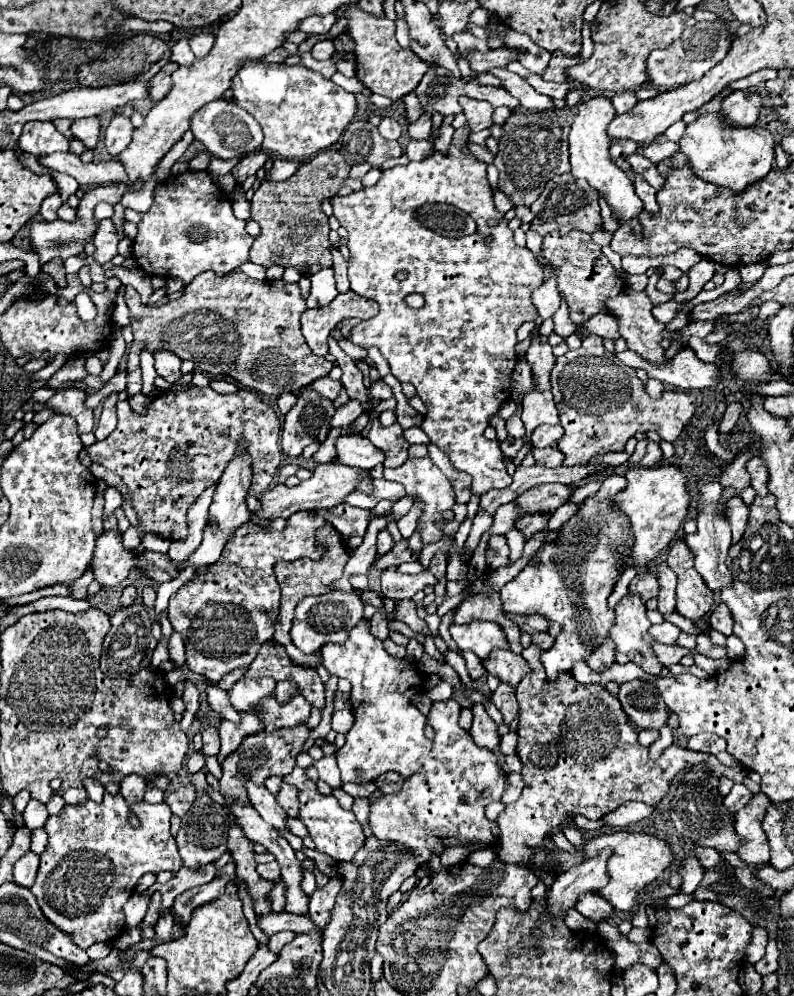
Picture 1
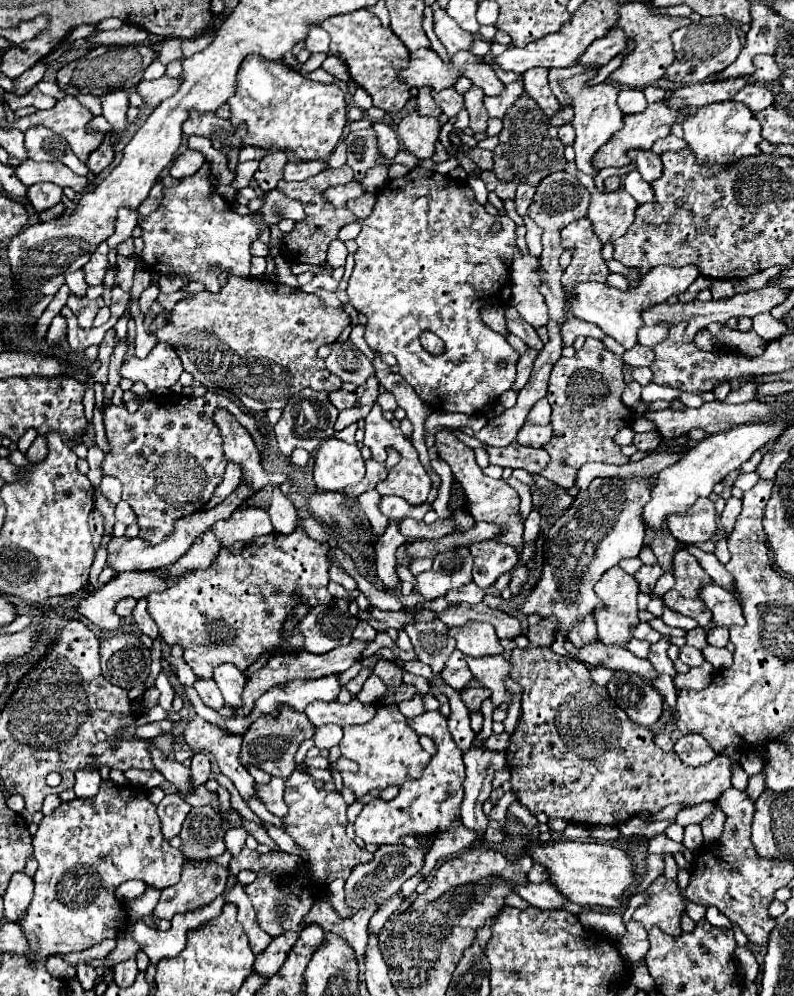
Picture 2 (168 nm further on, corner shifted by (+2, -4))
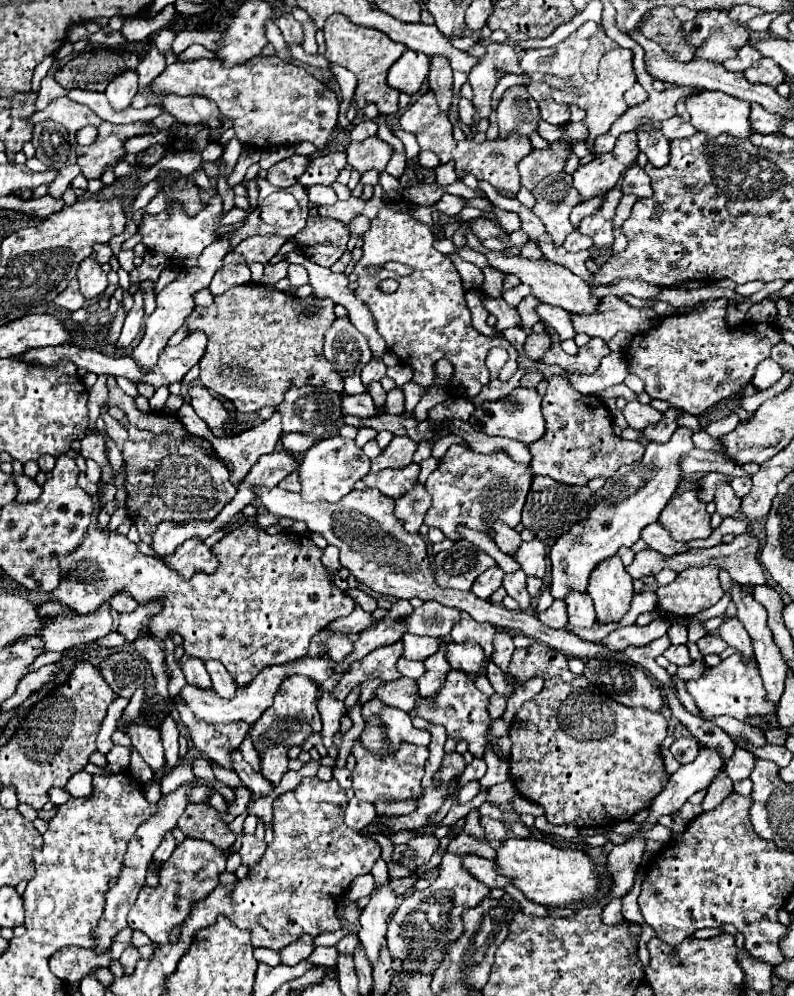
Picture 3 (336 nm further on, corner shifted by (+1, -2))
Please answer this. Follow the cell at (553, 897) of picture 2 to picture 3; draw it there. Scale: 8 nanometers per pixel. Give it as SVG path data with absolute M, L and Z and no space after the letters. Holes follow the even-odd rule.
M465 855L463 857L463 867L477 881L483 881L489 889L493 889L493 887L505 887L505 885L511 883L505 877L499 877L499 873L495 873L495 865L491 865L489 859L481 859L481 857L475 857L475 855Z

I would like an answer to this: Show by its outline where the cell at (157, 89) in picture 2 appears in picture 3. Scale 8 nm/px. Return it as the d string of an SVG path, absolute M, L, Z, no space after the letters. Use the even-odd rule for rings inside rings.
M253 57L235 67L225 67L223 61L217 59L177 61L153 79L153 91L163 95L203 95L213 99L221 115L233 121L239 141L259 149L311 141L319 151L323 151L337 125L339 113L339 101L333 89L305 69L285 63L279 57Z

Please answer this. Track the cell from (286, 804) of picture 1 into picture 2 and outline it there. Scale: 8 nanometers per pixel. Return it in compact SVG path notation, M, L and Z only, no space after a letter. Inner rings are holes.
M272 777L272 781L268 785L256 785L258 787L258 795L262 795L262 803L268 807L268 811L272 811L274 815L288 815L288 805L284 801L285 781L279 777Z

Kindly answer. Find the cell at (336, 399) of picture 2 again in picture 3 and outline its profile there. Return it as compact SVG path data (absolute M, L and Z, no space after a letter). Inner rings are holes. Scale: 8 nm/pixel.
M369 393L345 395L341 409L343 409L343 415L355 415L355 417L373 417L385 411L385 407L373 405L373 399Z

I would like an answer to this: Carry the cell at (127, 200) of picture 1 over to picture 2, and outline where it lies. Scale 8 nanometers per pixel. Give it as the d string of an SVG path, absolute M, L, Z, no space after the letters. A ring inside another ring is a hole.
M122 209L118 211L118 223L116 223L116 231L106 239L106 243L110 247L116 247L118 243L126 241L128 237L132 237L132 229L138 225L138 219L140 219L140 213L134 211L134 209Z

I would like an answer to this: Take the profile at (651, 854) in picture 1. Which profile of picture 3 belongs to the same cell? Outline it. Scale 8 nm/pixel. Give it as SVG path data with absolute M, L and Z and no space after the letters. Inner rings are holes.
M507 839L497 849L497 873L509 877L511 883L533 903L545 907L565 907L595 895L599 881L591 859L583 851L557 849L537 839Z

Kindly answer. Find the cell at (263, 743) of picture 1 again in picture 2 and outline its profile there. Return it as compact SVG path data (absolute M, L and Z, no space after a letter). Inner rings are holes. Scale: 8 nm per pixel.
M280 707L280 713L276 719L262 717L258 719L258 723L252 723L252 727L244 733L244 743L238 759L244 767L256 765L262 771L268 771L272 777L286 779L296 767L294 755L300 743L310 739L312 735L314 735L314 725L306 719L306 713L296 713L296 711L290 711L288 707Z

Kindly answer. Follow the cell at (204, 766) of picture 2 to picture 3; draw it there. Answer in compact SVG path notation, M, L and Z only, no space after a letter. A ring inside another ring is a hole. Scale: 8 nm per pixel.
M185 783L175 793L167 795L167 797L161 797L159 803L157 803L157 813L153 813L143 825L139 825L137 833L129 841L127 853L125 853L125 859L123 859L121 875L117 879L117 885L113 889L109 889L109 893L107 893L107 899L105 899L107 903L105 903L103 915L101 915L99 925L95 927L95 933L93 933L93 939L95 939L93 951L95 953L107 953L111 949L111 941L113 941L115 933L119 933L121 929L127 927L127 913L129 913L131 905L135 903L135 897L137 897L139 889L145 885L145 873L147 873L147 865L151 863L151 855L157 849L159 841L165 837L165 833L171 831L173 827L177 827L177 819L183 813L183 809L187 807L187 793L189 791L191 791L191 785Z

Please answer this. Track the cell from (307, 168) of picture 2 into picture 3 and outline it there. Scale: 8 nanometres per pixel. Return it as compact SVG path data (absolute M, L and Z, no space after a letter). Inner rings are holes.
M327 153L327 155L319 155L315 157L309 167L307 173L303 173L303 177L299 179L301 185L333 185L337 181L337 175L341 173L341 169L345 169L347 165L347 155L345 153Z

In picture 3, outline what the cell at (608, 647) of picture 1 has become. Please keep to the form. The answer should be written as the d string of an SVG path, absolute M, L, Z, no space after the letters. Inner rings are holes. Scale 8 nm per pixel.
M569 591L565 597L567 603L567 615L569 623L575 627L591 627L595 623L595 611L593 601L587 593L581 591Z

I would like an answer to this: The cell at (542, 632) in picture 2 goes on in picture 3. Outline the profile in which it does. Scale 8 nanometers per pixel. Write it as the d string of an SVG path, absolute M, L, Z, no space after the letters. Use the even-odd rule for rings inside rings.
M555 599L553 605L549 609L545 609L543 613L539 613L539 619L553 627L553 629L563 629L567 625L567 611L565 611L565 601L563 599Z

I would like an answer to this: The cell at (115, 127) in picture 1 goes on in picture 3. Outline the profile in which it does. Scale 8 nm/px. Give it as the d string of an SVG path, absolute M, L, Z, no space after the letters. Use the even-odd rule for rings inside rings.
M129 69L119 73L119 77L115 77L115 81L109 83L109 87L105 89L105 95L111 103L111 107L115 111L121 111L125 107L131 105L131 99L137 95L137 71Z

